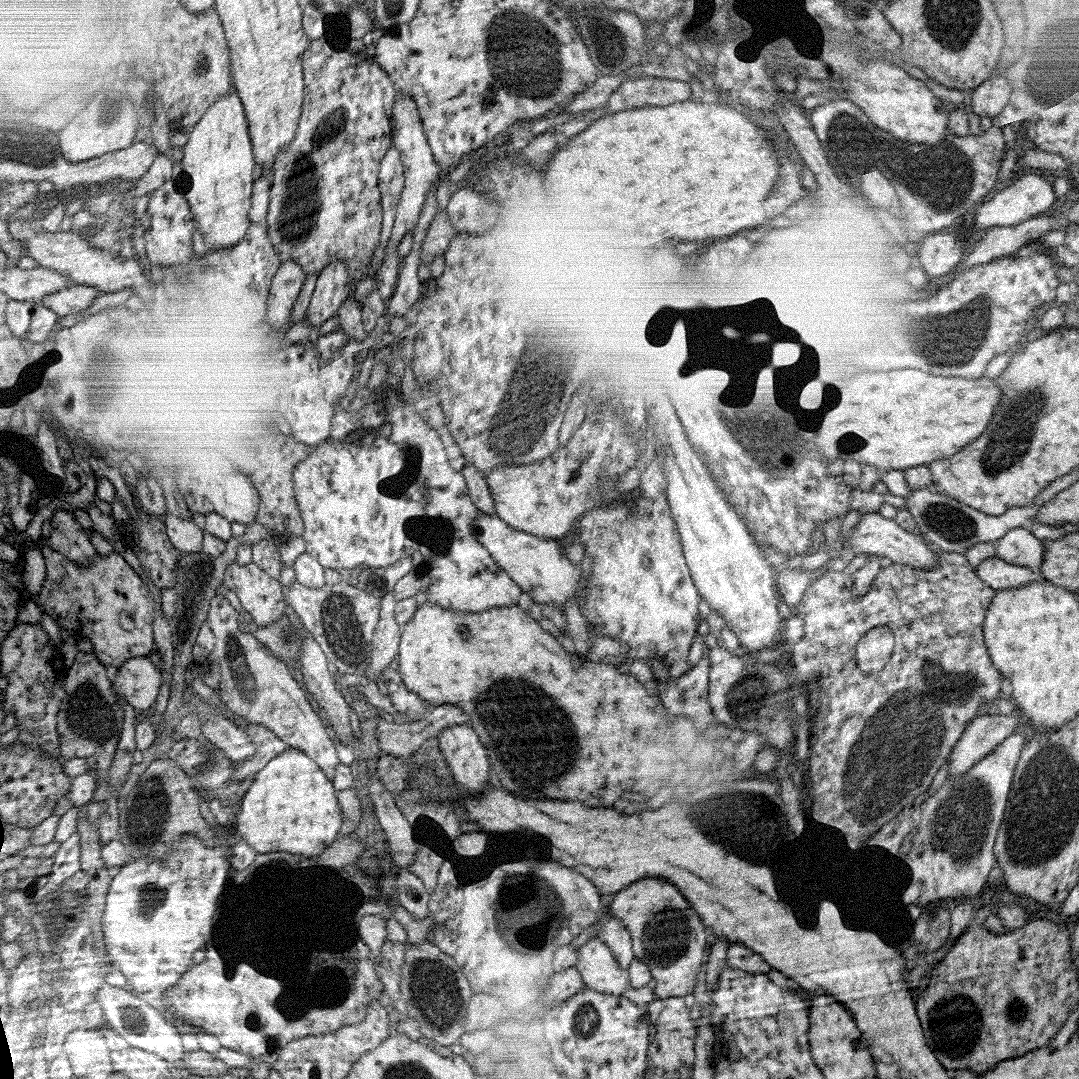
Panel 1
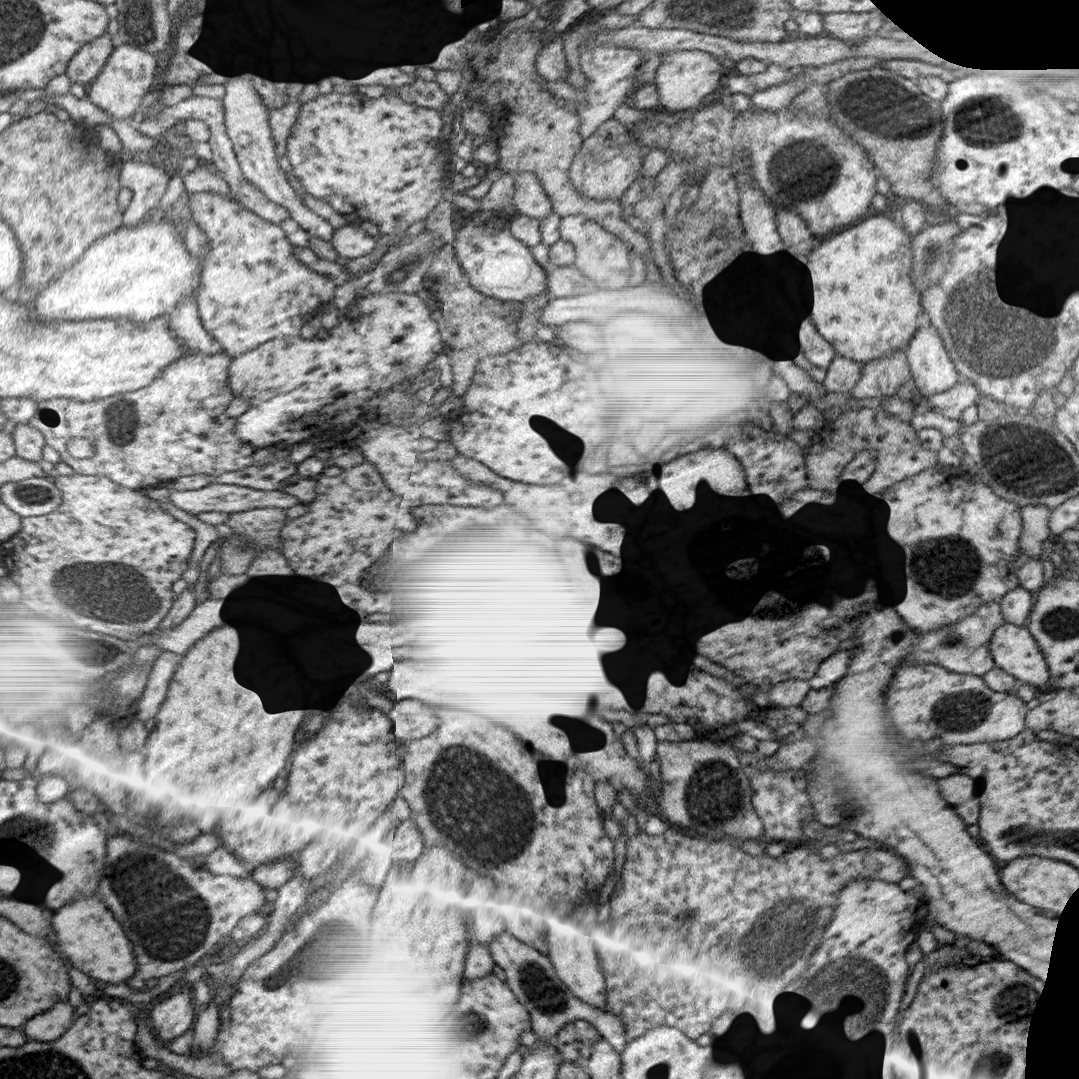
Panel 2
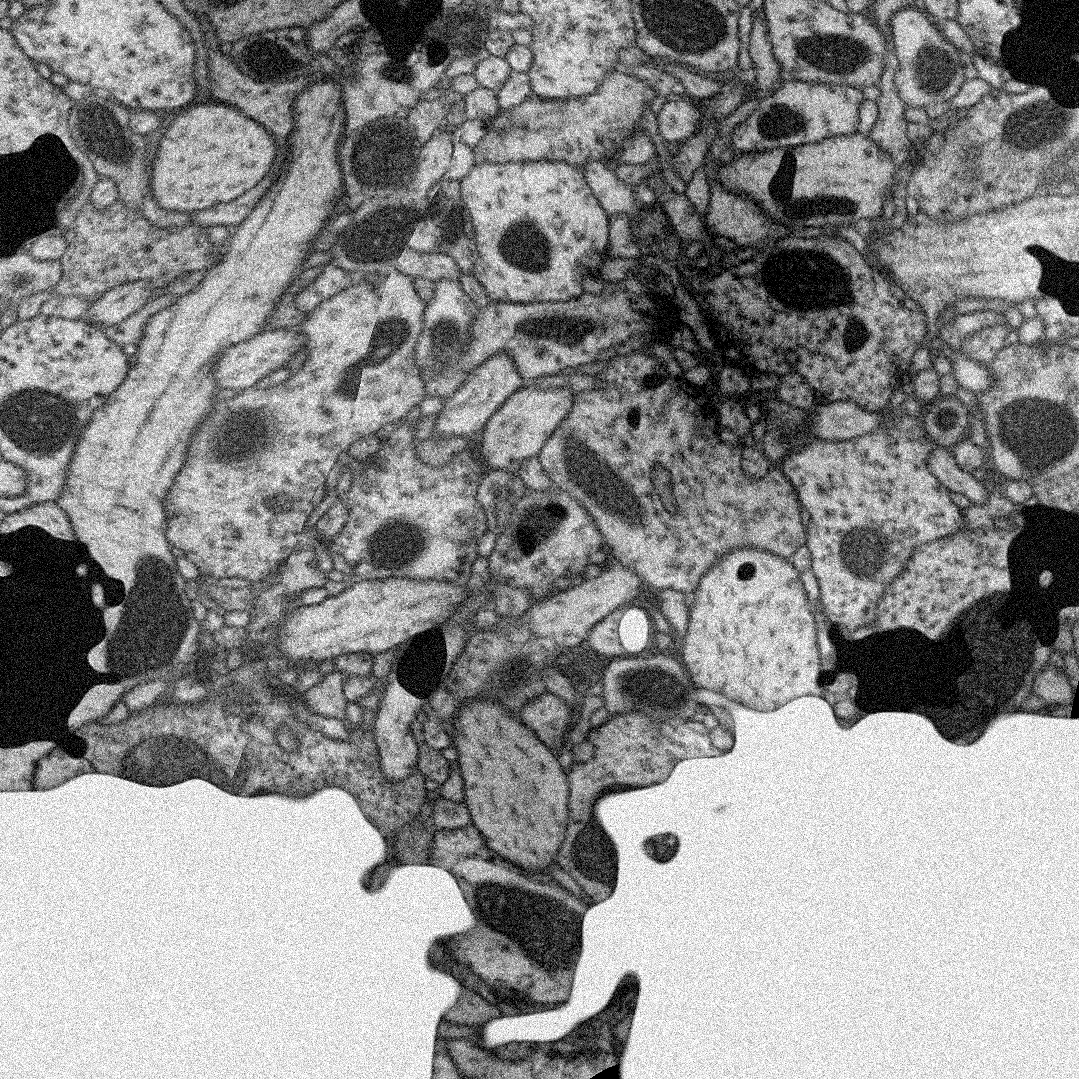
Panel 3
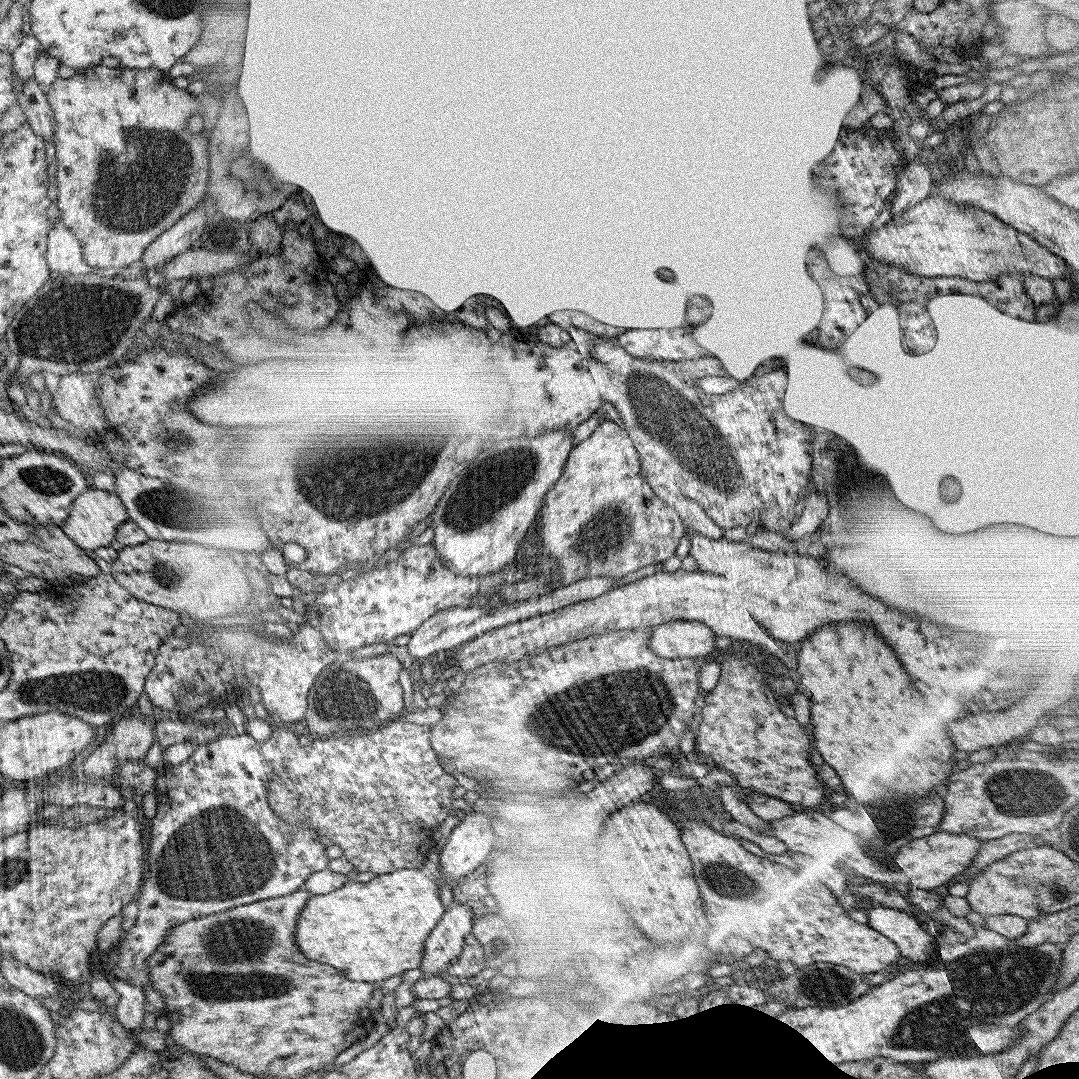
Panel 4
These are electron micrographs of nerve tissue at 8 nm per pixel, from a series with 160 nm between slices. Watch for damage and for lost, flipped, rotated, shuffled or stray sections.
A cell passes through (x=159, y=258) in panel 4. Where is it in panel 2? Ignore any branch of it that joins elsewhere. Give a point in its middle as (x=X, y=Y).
(x=928, y=367)

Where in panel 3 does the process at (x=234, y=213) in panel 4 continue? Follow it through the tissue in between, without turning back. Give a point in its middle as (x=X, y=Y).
(x=205, y=158)

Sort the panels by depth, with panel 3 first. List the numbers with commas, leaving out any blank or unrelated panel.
3, 1, 2, 4

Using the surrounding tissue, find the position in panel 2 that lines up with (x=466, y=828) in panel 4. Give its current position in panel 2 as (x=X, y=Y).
(x=590, y=971)

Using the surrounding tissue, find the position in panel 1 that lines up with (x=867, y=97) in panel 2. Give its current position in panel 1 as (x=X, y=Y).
(x=144, y=816)

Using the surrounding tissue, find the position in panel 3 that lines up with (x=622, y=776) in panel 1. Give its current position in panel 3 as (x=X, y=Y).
(x=193, y=520)

